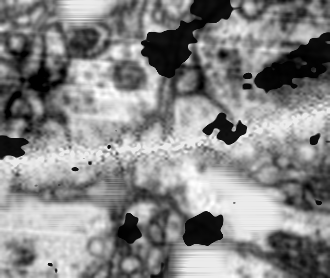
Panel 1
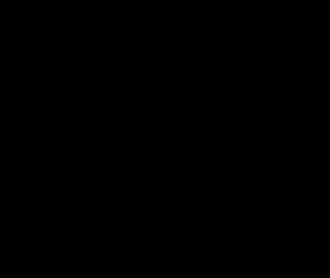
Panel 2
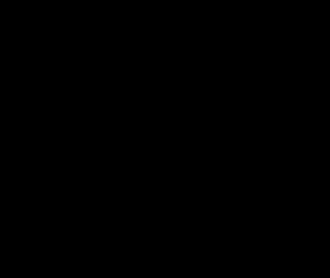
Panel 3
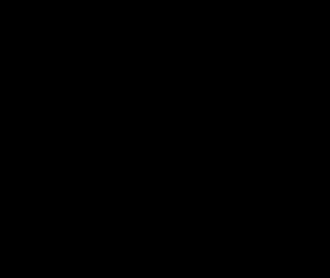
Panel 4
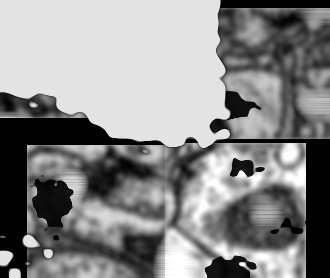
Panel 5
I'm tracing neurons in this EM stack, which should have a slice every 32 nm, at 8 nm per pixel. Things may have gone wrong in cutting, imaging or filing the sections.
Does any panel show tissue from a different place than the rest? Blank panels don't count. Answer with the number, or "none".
none

